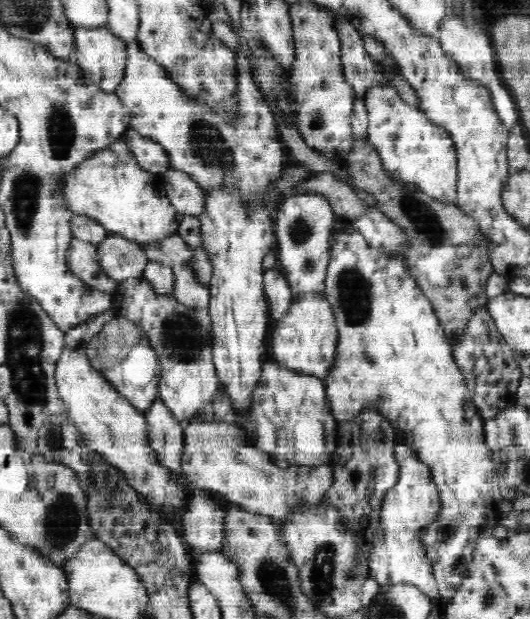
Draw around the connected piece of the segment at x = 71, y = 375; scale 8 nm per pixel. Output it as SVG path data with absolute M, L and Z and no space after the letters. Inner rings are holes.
M111 307L104 308L102 311L92 314L85 320L79 321L73 325L73 328L69 328L67 332L64 332L63 348L57 358L55 364L55 382L58 388L59 395L64 401L64 405L69 411L71 420L77 425L79 431L82 432L83 442L85 446L92 452L103 453L105 462L109 462L113 466L117 466L121 471L125 472L130 480L131 485L135 487L135 490L143 495L149 495L149 499L153 501L153 504L157 506L163 505L167 508L169 513L173 514L177 519L177 516L184 508L183 500L186 493L184 487L179 487L179 483L176 482L175 476L171 476L171 473L167 469L163 469L159 465L156 452L152 450L149 440L148 431L149 426L145 415L141 411L137 411L133 406L116 390L115 385L107 379L98 369L95 369L89 361L87 355L87 348L91 338L97 335L105 327L107 322L111 322L117 317L115 309Z

